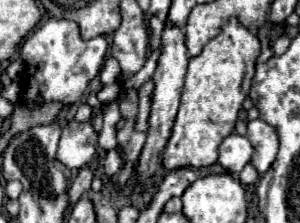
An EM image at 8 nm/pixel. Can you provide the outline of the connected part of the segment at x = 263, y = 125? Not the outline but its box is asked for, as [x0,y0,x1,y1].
[248,118,278,174]

